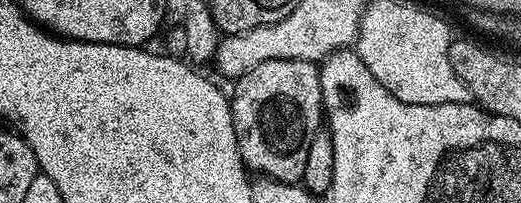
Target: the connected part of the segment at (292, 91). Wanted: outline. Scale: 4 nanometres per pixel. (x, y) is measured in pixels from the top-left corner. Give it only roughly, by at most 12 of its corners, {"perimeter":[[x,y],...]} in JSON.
{"perimeter":[[262,62],[230,97],[244,165],[300,183],[325,116],[318,67]]}

